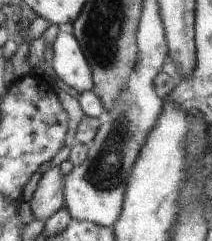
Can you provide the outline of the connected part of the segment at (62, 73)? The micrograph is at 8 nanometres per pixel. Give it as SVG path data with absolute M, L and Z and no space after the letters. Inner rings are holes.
M62 31L53 44L55 45L55 58L51 64L57 77L80 94L94 90L96 87L94 69L76 34Z

